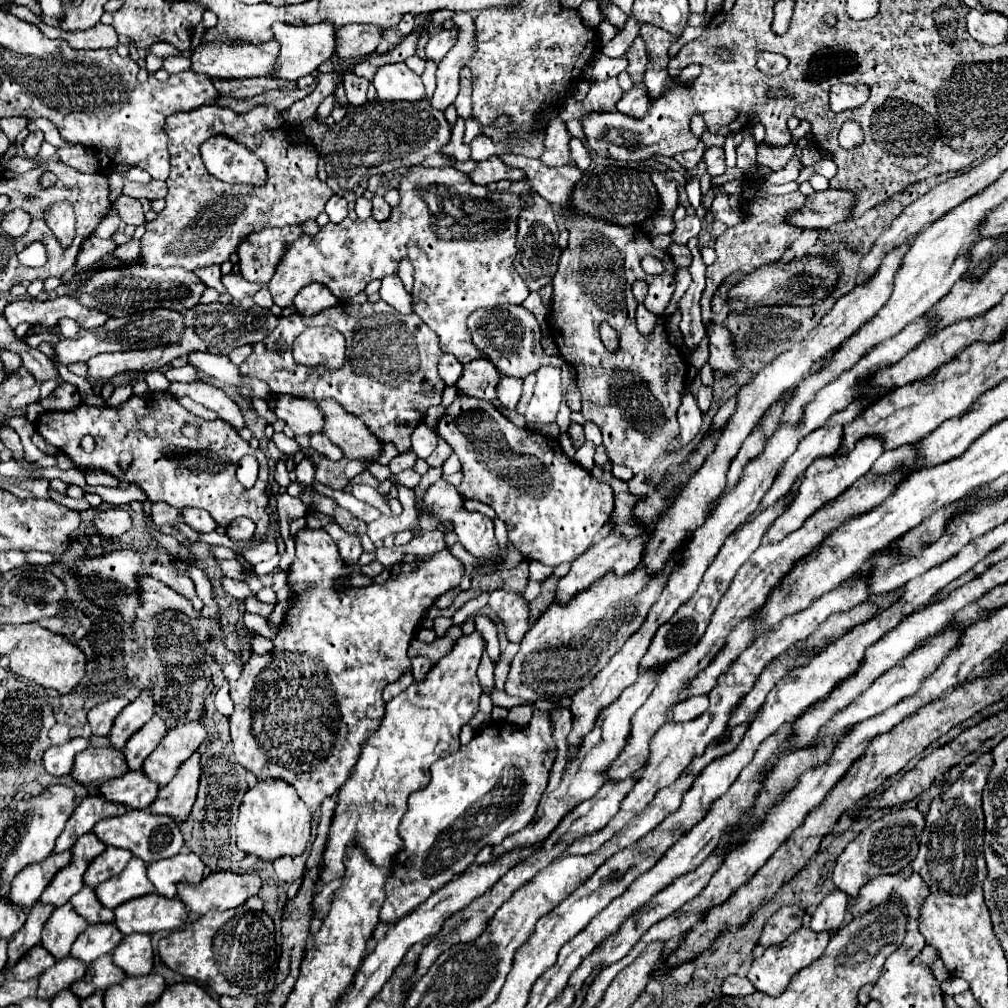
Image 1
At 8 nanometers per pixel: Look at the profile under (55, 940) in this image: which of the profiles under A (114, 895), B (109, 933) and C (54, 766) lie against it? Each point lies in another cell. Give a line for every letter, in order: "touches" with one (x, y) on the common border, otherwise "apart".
A: apart
B: touches (76, 938)
C: apart

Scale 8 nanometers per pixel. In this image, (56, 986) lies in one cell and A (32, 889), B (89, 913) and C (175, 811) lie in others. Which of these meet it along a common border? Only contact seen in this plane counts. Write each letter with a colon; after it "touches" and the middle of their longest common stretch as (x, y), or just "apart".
A: apart
B: apart
C: apart

